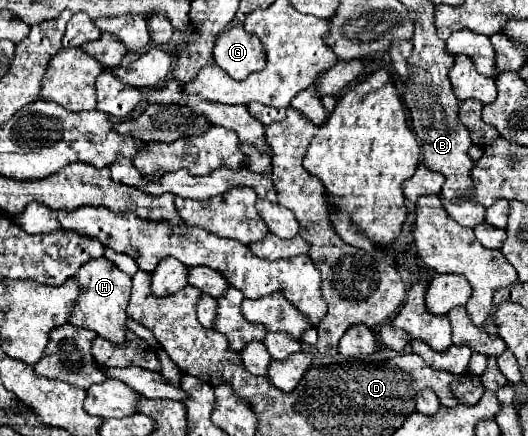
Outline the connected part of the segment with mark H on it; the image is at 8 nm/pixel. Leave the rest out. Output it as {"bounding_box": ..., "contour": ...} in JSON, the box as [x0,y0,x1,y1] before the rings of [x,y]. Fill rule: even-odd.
{"bounding_box":[70,259,132,345],"contour":[[[96,259],[96,261],[88,261],[88,265],[84,265],[84,269],[80,269],[80,273],[76,273],[76,279],[80,281],[80,301],[76,301],[76,309],[72,311],[70,323],[96,331],[100,337],[122,345],[126,341],[126,308],[128,306],[132,278],[128,277],[124,271],[120,271],[112,261],[108,259]]]}

